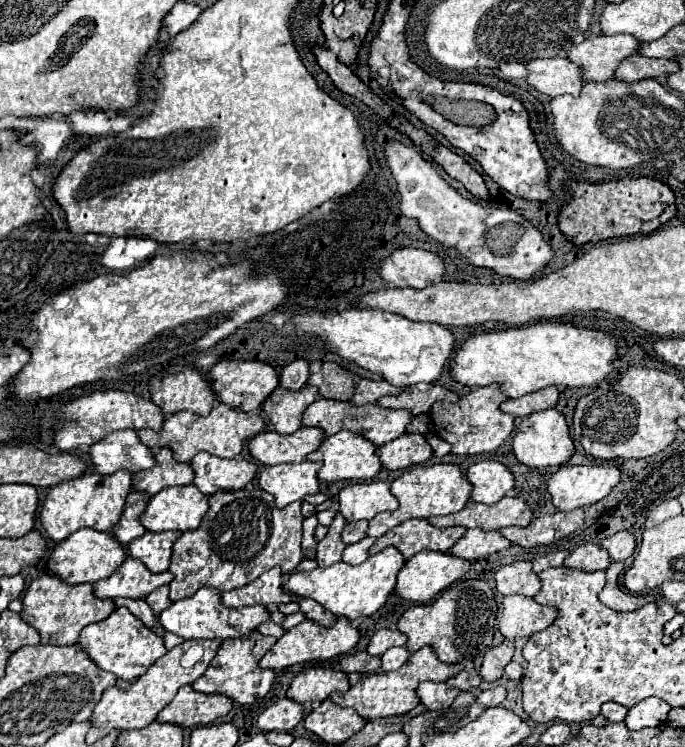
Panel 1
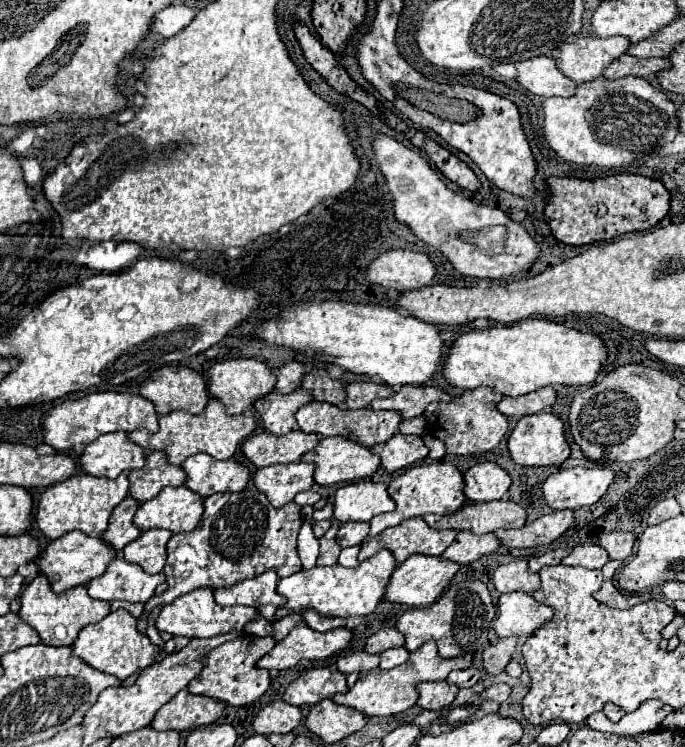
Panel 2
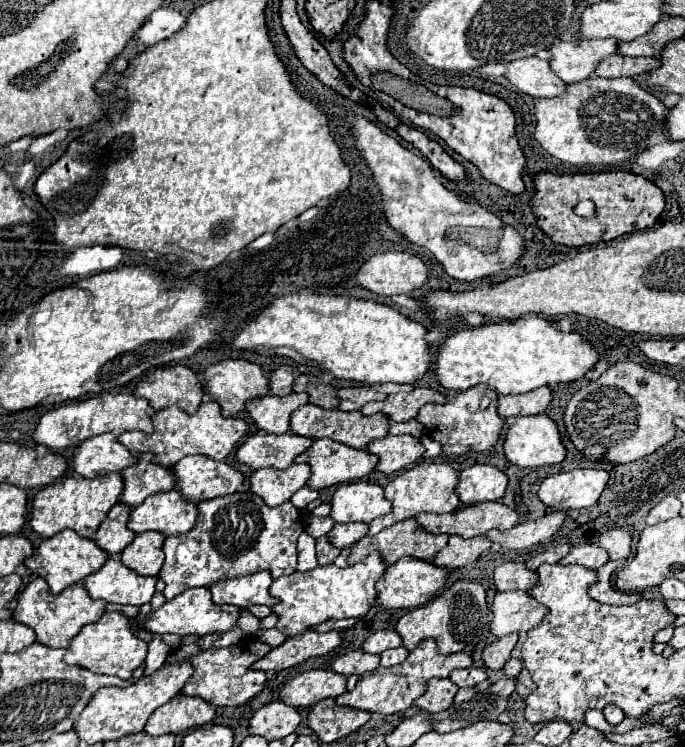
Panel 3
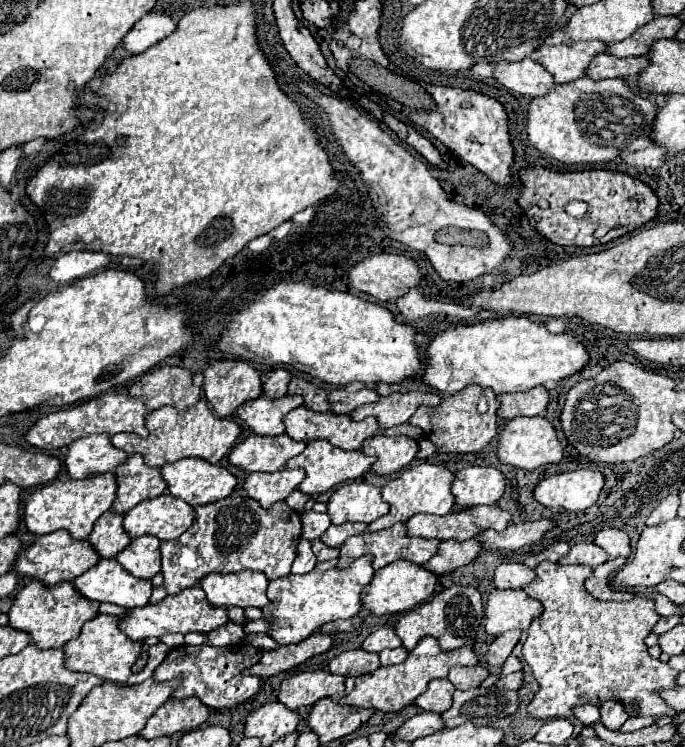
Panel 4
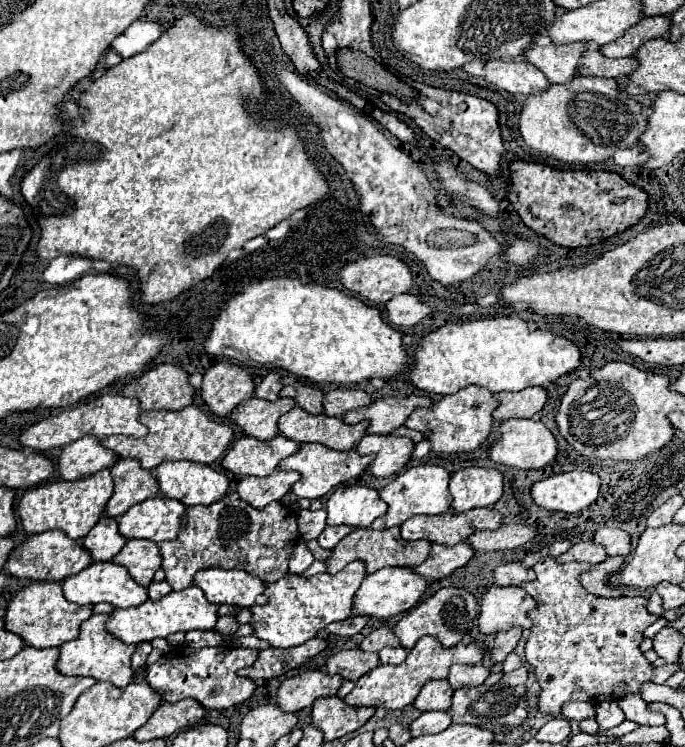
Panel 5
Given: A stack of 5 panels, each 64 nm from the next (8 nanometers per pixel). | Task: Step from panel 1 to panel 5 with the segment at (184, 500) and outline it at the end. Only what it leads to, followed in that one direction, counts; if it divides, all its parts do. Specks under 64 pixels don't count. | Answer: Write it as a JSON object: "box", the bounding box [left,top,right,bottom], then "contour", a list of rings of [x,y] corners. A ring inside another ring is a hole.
{"box":[118,496,186,544],"contour":[[[154,496],[128,508],[122,516],[118,516],[118,532],[126,540],[148,538],[156,544],[164,540],[174,540],[180,532],[180,520],[184,510],[186,506],[178,500]]]}

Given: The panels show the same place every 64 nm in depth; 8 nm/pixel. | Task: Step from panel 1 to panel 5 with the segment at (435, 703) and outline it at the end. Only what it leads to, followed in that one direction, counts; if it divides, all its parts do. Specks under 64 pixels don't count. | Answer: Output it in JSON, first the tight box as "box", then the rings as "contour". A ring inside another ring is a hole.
{"box":[414,680,452,710],"contour":[[[430,680],[424,684],[414,700],[414,708],[424,710],[448,710],[452,706],[452,688],[448,680]]]}

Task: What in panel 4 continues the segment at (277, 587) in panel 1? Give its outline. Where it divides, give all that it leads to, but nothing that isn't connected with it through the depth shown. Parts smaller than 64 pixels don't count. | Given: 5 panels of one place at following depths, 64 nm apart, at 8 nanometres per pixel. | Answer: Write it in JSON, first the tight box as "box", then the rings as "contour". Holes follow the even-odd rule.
{"box":[200,572,268,608],"contour":[[[234,572],[234,574],[210,574],[200,582],[202,590],[210,604],[216,606],[256,606],[262,608],[268,604],[266,588],[268,580],[262,572]]]}

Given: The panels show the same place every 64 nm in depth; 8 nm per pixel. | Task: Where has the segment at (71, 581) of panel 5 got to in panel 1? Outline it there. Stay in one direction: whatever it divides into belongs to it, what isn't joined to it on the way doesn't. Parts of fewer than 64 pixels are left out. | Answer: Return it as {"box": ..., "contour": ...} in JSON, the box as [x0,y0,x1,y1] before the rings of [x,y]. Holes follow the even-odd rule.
{"box":[94,558,172,598],"contour":[[[126,558],[122,566],[108,578],[98,580],[94,584],[94,596],[98,598],[146,598],[158,586],[170,584],[172,574],[152,574],[148,568],[134,558]]]}

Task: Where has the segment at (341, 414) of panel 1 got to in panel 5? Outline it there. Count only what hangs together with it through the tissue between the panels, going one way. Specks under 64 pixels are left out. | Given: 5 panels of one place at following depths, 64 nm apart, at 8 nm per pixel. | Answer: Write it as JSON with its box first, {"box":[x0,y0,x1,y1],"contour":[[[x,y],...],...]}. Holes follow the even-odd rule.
{"box":[278,406,368,450],"contour":[[[298,406],[280,416],[278,432],[296,442],[318,442],[332,450],[350,450],[366,434],[368,422],[346,426],[340,418],[312,416]]]}

